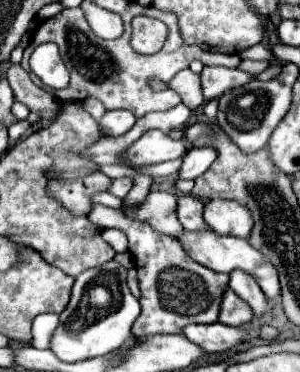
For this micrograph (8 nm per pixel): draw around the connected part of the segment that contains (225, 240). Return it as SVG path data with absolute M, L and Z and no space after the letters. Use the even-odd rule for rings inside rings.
M184 231L184 235L180 237L180 243L182 247L186 249L186 253L206 265L208 269L212 271L218 271L218 273L230 273L234 269L242 269L246 271L248 275L252 275L256 279L256 283L260 285L260 289L266 293L268 299L274 299L278 293L280 293L280 283L278 283L278 273L276 273L276 267L272 263L268 263L268 257L262 257L262 253L258 249L254 249L248 239L238 239L238 237L222 237L214 231L196 231L196 233L190 233L190 231Z

